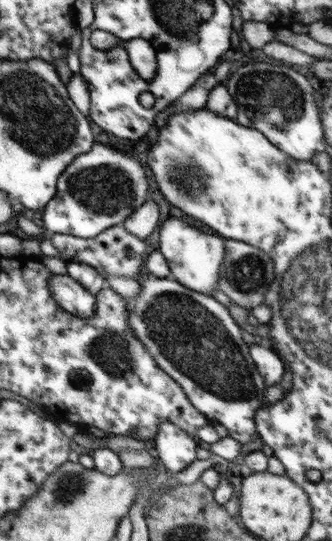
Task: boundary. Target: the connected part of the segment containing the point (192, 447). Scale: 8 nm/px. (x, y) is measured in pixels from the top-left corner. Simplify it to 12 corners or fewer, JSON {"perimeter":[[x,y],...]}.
{"perimeter":[[160,422],[155,450],[177,473],[196,462],[194,435]]}

